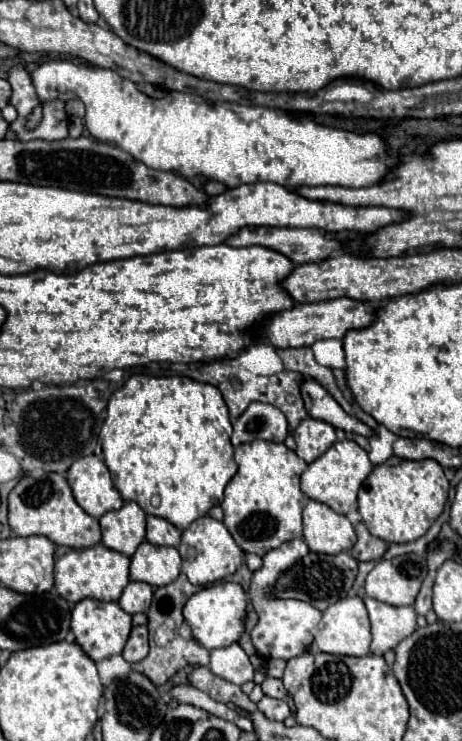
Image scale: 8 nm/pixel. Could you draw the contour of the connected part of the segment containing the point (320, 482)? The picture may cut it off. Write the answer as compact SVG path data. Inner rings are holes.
M343 439L329 447L325 455L315 459L305 473L301 475L301 491L315 501L321 501L329 505L333 511L339 511L341 515L347 515L349 511L357 509L357 491L363 483L363 479L371 473L373 465L369 461L369 455L365 449L361 449L355 441Z

